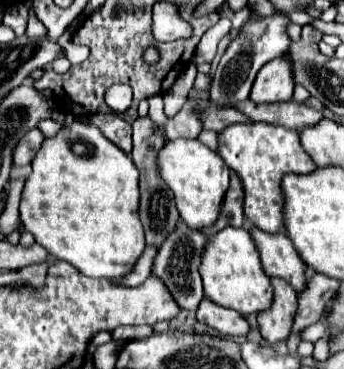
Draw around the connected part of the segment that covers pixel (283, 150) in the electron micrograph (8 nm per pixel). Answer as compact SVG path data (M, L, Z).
M243 123L229 127L219 135L219 151L223 161L241 177L245 187L245 215L249 223L265 233L285 231L283 207L285 197L281 191L281 179L287 173L307 175L317 169L313 159L307 155L299 141L299 133L293 129L283 129L265 123Z

